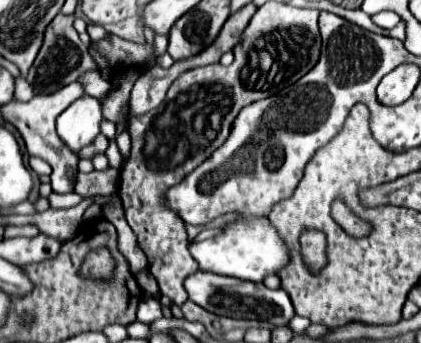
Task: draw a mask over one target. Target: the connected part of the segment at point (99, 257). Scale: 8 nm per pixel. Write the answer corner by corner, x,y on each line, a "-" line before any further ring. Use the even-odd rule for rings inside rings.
98,248
89,254
85,260
85,266
81,268
81,274
93,274
95,278
109,278
113,272
113,258
109,258
109,251
106,248

